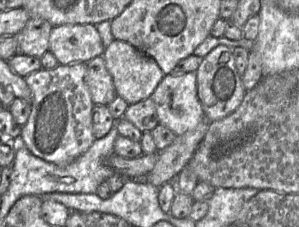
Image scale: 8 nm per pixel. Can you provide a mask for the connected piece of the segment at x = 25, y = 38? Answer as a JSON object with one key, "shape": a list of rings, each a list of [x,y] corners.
{"shape":[[[30,17],[23,29],[16,35],[18,53],[41,58],[49,49],[52,25],[40,17]]]}

